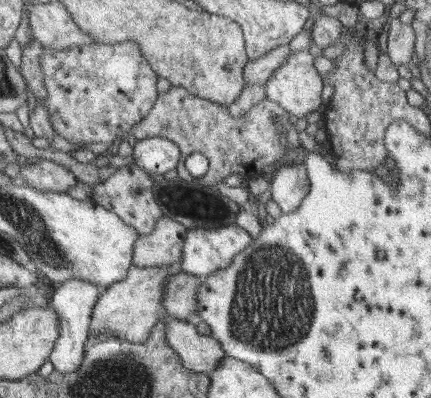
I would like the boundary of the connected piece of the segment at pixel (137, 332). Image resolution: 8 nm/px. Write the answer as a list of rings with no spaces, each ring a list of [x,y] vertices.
[[[181,265],[161,267],[131,267],[128,277],[114,283],[111,287],[101,290],[97,303],[91,312],[89,337],[98,333],[112,333],[124,340],[127,345],[142,343],[158,326],[161,317],[166,316],[164,311],[164,285],[176,272],[181,272]]]

